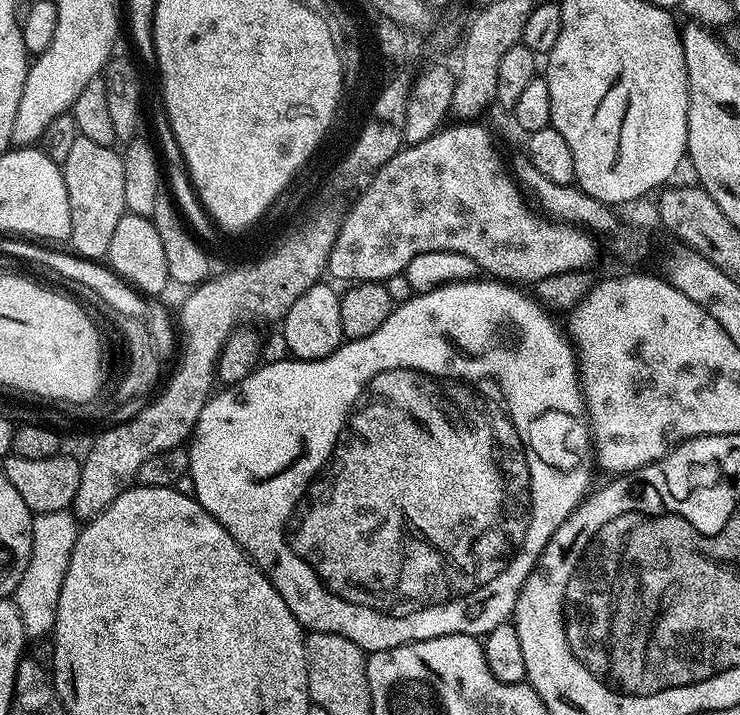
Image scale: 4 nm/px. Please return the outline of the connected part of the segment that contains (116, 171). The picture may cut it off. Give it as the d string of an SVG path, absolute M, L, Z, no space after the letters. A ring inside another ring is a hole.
M80 136L70 149L70 155L62 161L66 194L70 198L70 248L87 260L100 262L107 257L118 218L126 214L124 158L116 151L115 147L98 146L98 142Z

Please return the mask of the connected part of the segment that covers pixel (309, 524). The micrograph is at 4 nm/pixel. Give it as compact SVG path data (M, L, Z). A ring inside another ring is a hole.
M477 278L474 280L460 280L457 284L441 284L439 288L413 294L410 302L397 304L393 307L390 318L374 330L374 334L366 334L366 338L349 340L341 343L332 353L321 360L298 360L289 358L273 364L261 363L256 371L242 378L238 384L229 384L208 397L206 406L202 406L202 414L196 423L190 437L188 450L188 476L192 480L191 491L196 501L207 510L217 522L222 525L252 557L253 564L264 571L268 581L278 590L278 594L290 606L294 618L308 632L333 632L342 638L350 638L365 654L390 650L394 646L409 644L415 640L438 638L450 634L466 634L483 638L494 626L505 623L515 613L518 594L526 582L528 575L536 568L542 550L550 542L560 526L589 495L588 464L584 459L590 456L590 421L586 415L584 393L580 387L580 370L578 356L566 335L565 329L552 321L553 313L535 295L527 296L523 287L512 282L505 282L495 278Z

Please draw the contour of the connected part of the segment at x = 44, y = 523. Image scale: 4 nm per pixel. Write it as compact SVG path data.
M71 511L55 512L54 514L42 514L32 521L32 553L30 562L26 566L26 574L22 574L22 582L14 593L14 603L20 612L24 623L25 633L29 637L44 636L53 631L56 626L58 614L58 598L62 594L62 582L66 582L66 570L70 566L70 554L76 545L76 539L80 537L81 525L77 517Z

